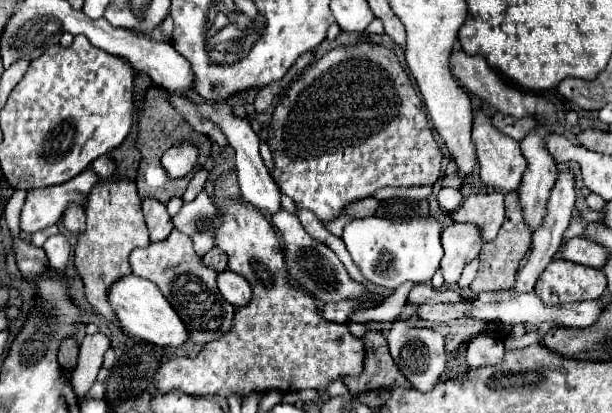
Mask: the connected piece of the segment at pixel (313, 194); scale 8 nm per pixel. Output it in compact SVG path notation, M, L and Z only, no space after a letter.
M357 42L357 44L349 44L349 46L337 46L331 52L327 52L323 58L319 58L315 64L311 64L301 78L287 90L285 96L281 96L271 122L269 122L269 130L267 130L267 146L271 150L273 156L273 180L279 186L281 194L289 196L299 210L309 210L313 212L323 224L333 222L333 218L341 216L341 208L349 206L355 200L363 200L367 196L373 196L377 190L385 188L385 186L423 186L423 184L433 184L439 176L441 176L441 160L443 160L443 152L433 136L433 130L429 128L427 116L423 112L423 104L419 94L415 92L407 72L403 70L399 58L395 56L393 50L373 44L373 42Z

